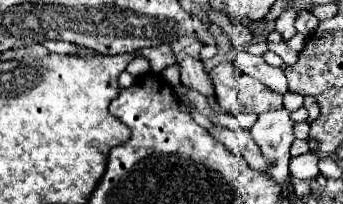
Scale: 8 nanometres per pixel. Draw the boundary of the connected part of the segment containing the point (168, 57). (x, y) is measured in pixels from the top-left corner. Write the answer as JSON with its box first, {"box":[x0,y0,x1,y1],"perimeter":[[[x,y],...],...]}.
{"box":[139,43,176,66],"perimeter":[[[169,43],[161,44],[156,47],[143,48],[139,54],[143,54],[145,58],[153,66],[169,66],[176,63],[176,57],[171,51]]]}

